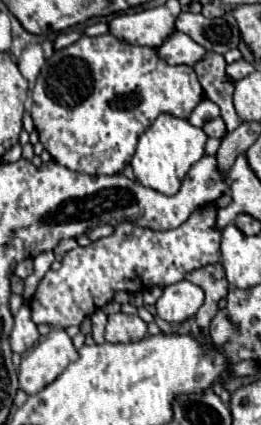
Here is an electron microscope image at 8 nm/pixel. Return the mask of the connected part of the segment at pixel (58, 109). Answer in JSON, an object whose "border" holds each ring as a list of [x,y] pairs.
{"border":[[[103,34],[95,38],[83,36],[75,44],[55,50],[37,76],[31,100],[31,118],[37,128],[39,142],[57,164],[89,176],[111,176],[119,174],[131,162],[141,132],[145,132],[159,114],[171,114],[187,120],[193,108],[203,100],[203,88],[191,66],[169,66],[157,56],[155,48],[135,46],[115,38],[113,34]]]}

